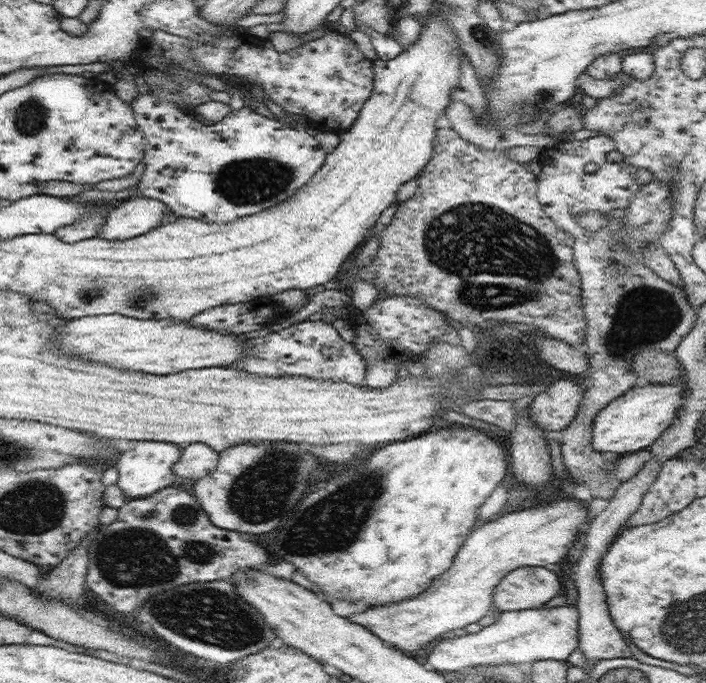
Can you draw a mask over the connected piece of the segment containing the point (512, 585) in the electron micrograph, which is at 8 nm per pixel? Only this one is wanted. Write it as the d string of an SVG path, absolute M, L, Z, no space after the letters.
M522 566L510 571L494 587L493 608L500 612L541 608L562 588L558 576L545 567Z

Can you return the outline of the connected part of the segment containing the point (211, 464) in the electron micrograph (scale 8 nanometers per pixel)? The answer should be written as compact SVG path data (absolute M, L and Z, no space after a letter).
M206 444L186 445L181 450L180 459L174 463L174 474L198 481L216 470L218 460L219 454Z

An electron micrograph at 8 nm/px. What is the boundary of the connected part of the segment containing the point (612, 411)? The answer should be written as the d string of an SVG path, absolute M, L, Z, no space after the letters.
M682 374L676 384L637 385L618 396L594 417L592 449L624 456L649 448L673 424L678 407L682 407L684 387L686 376Z

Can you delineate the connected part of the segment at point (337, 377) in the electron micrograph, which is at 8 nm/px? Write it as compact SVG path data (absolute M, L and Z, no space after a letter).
M306 319L280 331L248 340L246 356L238 369L254 374L278 377L282 375L306 376L322 381L342 381L353 385L366 385L366 362L353 345L342 339L332 323Z

